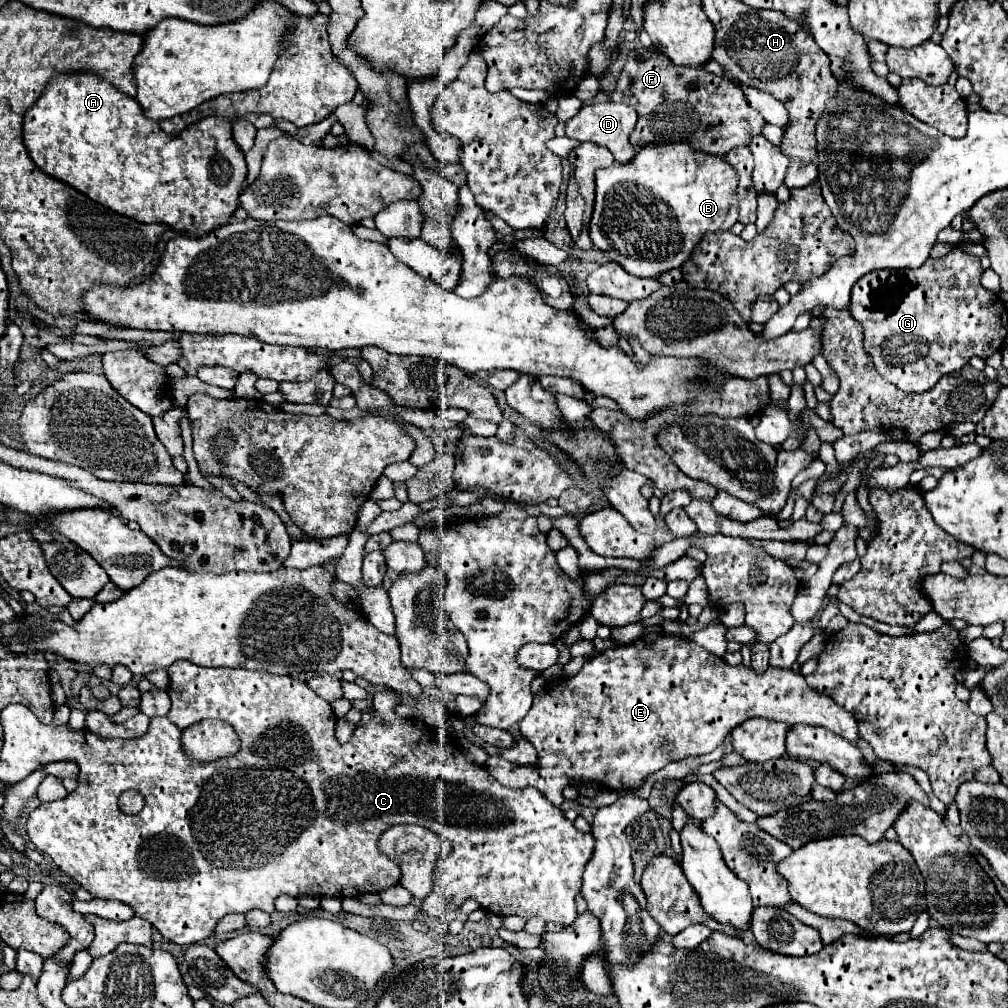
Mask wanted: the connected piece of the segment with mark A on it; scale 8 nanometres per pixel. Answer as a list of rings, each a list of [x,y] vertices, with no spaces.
[[[61,73],[57,75],[45,89],[45,95],[25,113],[25,123],[23,123],[23,141],[25,141],[25,147],[29,151],[29,157],[33,159],[33,163],[47,175],[71,185],[73,189],[81,191],[83,195],[87,195],[89,199],[93,199],[95,203],[119,213],[119,215],[125,215],[129,219],[135,219],[139,223],[163,223],[175,231],[181,231],[181,233],[187,233],[187,235],[207,235],[211,233],[215,227],[219,225],[225,225],[235,209],[239,207],[239,193],[241,189],[245,187],[245,179],[247,179],[247,165],[245,165],[245,155],[243,151],[235,145],[235,141],[231,139],[231,123],[225,119],[225,117],[207,117],[207,119],[201,119],[197,121],[195,125],[191,125],[189,129],[185,129],[183,133],[179,135],[169,135],[165,133],[157,121],[151,121],[143,115],[143,109],[141,105],[127,97],[125,93],[117,91],[111,83],[99,79],[97,75],[93,73]]]

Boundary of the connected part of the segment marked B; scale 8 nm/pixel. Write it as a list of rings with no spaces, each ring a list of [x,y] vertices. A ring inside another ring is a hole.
[[[687,143],[643,147],[631,163],[613,163],[607,169],[599,169],[595,177],[597,199],[589,229],[591,241],[609,257],[609,261],[619,263],[635,277],[657,277],[669,269],[681,267],[691,259],[693,249],[707,231],[727,231],[739,219],[737,171],[725,161],[725,157],[697,153]]]

